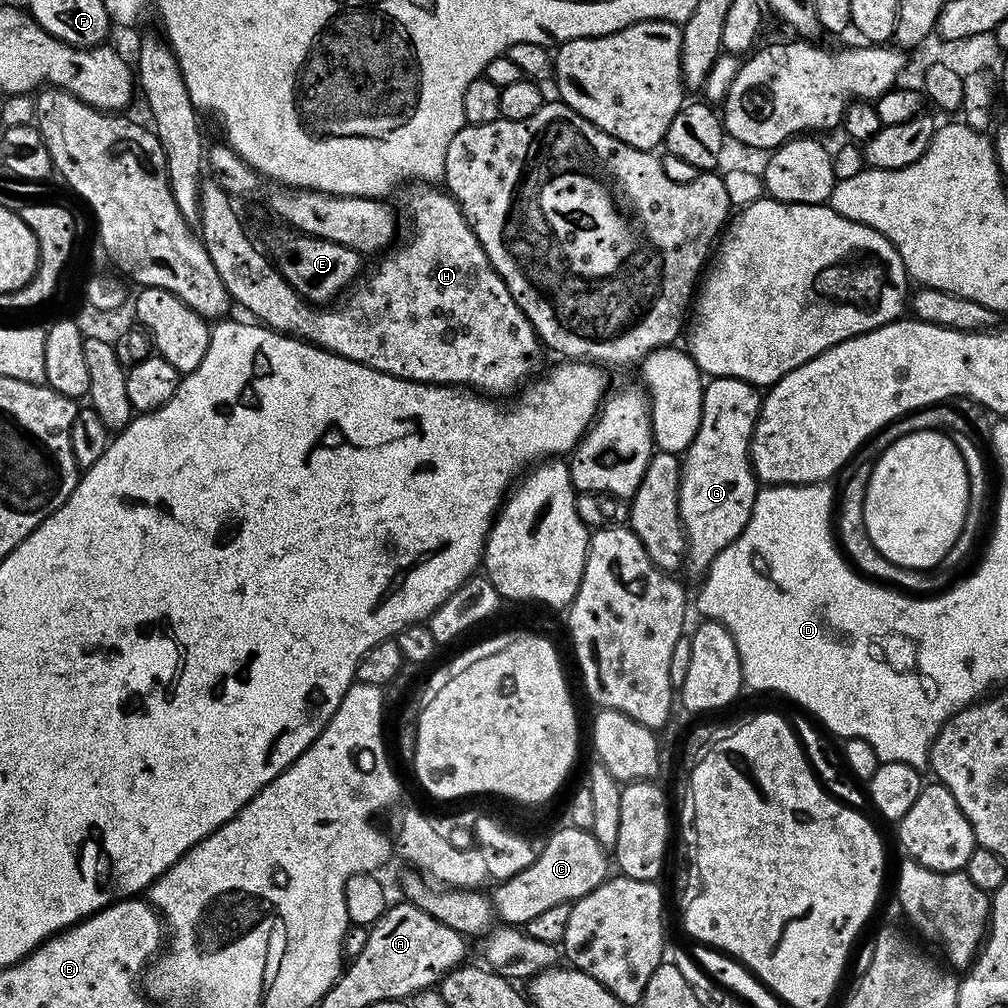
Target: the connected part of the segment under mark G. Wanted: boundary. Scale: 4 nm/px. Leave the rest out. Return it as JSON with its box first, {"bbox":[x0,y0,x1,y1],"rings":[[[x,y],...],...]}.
{"bbox":[678,376,761,574],"rings":[[[717,376],[709,379],[704,385],[702,410],[698,434],[694,434],[694,442],[682,454],[680,462],[680,489],[678,490],[678,510],[680,521],[684,527],[684,537],[688,539],[686,564],[697,574],[707,572],[709,566],[742,534],[746,522],[750,522],[750,514],[754,510],[758,481],[752,470],[752,431],[756,429],[756,421],[760,419],[761,393],[753,385],[738,378]]]}

